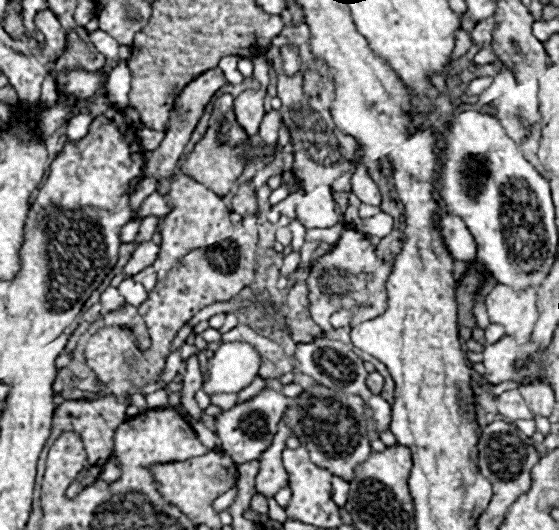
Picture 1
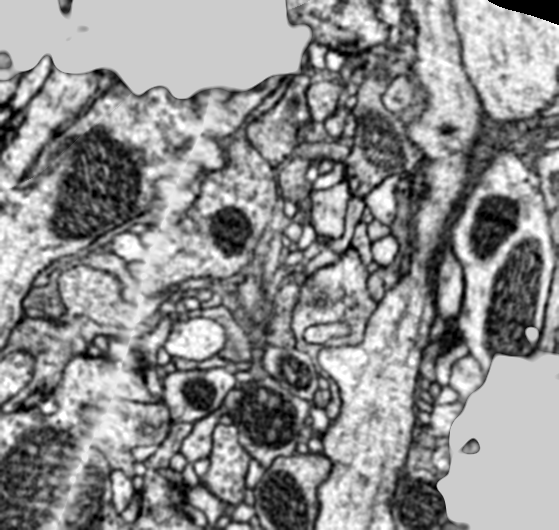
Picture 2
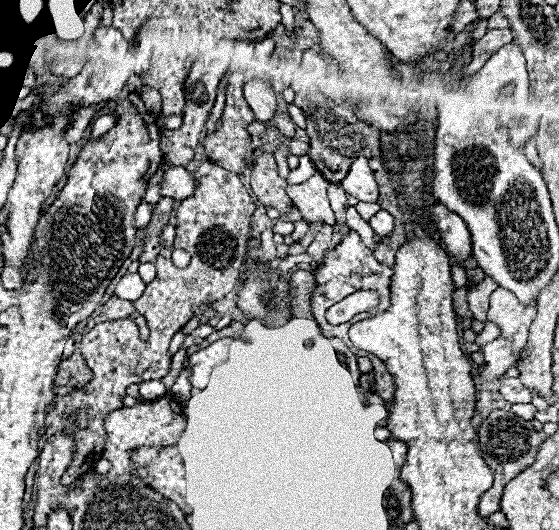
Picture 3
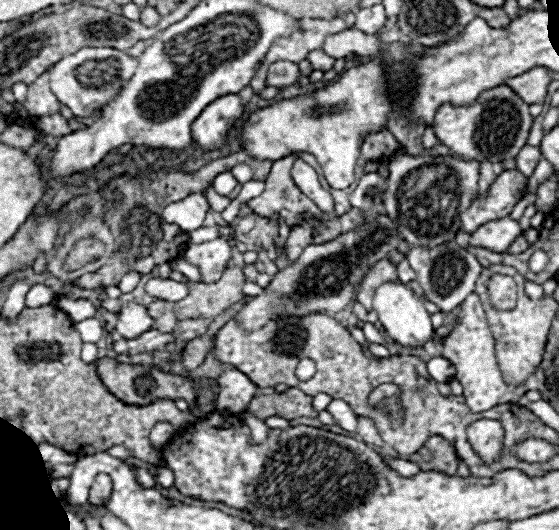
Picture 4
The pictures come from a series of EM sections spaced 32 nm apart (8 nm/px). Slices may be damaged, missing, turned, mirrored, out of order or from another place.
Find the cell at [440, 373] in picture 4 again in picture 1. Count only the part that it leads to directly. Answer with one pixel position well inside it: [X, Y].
[157, 401]

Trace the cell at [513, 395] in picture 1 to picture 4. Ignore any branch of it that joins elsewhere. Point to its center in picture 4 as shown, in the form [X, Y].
[370, 19]

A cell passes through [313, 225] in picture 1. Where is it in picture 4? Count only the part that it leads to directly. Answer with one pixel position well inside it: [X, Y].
[213, 257]

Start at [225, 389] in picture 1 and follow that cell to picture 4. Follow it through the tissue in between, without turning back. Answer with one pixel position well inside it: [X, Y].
[402, 311]

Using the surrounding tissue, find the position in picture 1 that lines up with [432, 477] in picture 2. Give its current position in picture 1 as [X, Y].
[506, 426]

